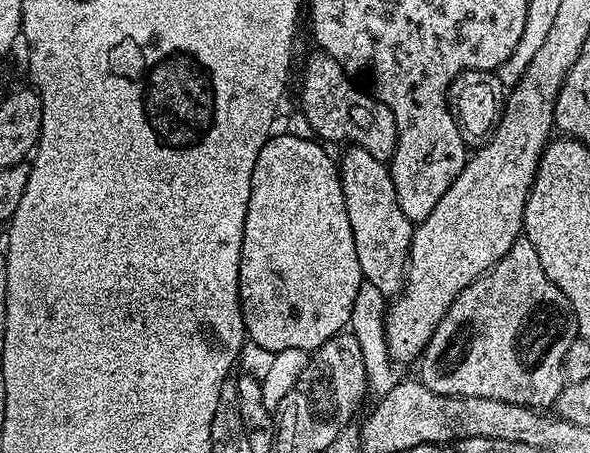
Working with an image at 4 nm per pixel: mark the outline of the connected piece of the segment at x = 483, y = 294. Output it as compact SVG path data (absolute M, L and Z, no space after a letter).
M523 236L510 252L498 260L478 280L474 280L450 304L419 359L419 381L439 394L459 398L489 398L519 406L548 408L565 388L564 357L574 337L574 319L566 296L546 276L534 244Z

